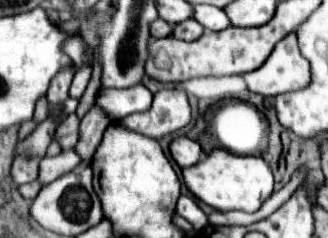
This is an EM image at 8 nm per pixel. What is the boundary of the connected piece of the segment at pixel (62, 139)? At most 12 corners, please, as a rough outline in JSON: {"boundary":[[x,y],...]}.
{"boundary":[[71,113],[53,133],[63,149],[79,139],[79,119]]}

